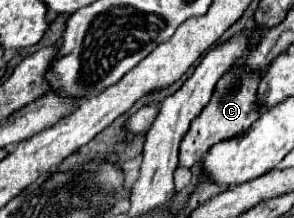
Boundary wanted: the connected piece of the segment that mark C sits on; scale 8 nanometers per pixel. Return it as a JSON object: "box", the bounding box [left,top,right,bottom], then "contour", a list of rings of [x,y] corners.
{"box":[180,54,262,166],"contour":[[[246,54],[242,58],[236,60],[236,68],[232,66],[216,84],[214,94],[208,102],[208,106],[204,106],[204,110],[198,114],[198,118],[190,124],[190,130],[186,132],[182,144],[180,144],[180,164],[182,166],[194,166],[196,162],[200,162],[206,152],[210,150],[210,146],[222,142],[222,140],[230,140],[242,132],[246,132],[248,126],[252,126],[252,122],[260,116],[260,102],[258,102],[258,82],[262,78],[262,72],[256,72],[252,68],[246,68]]]}

